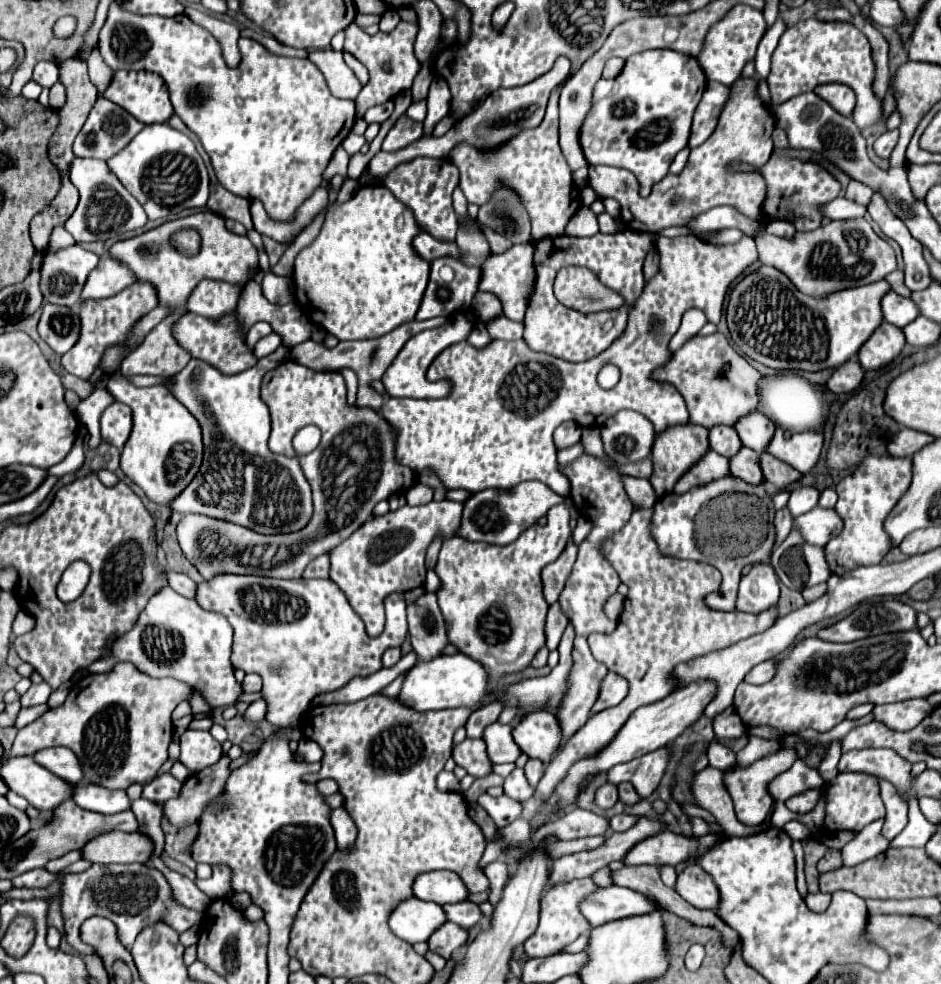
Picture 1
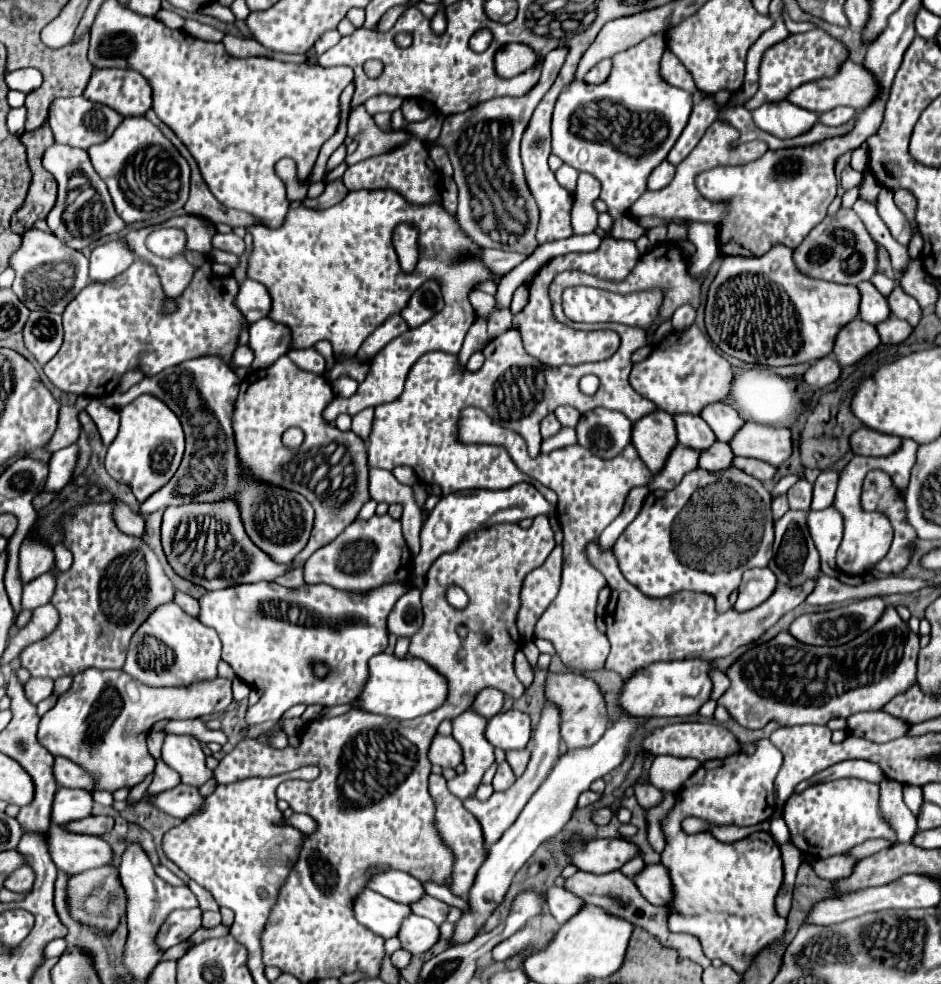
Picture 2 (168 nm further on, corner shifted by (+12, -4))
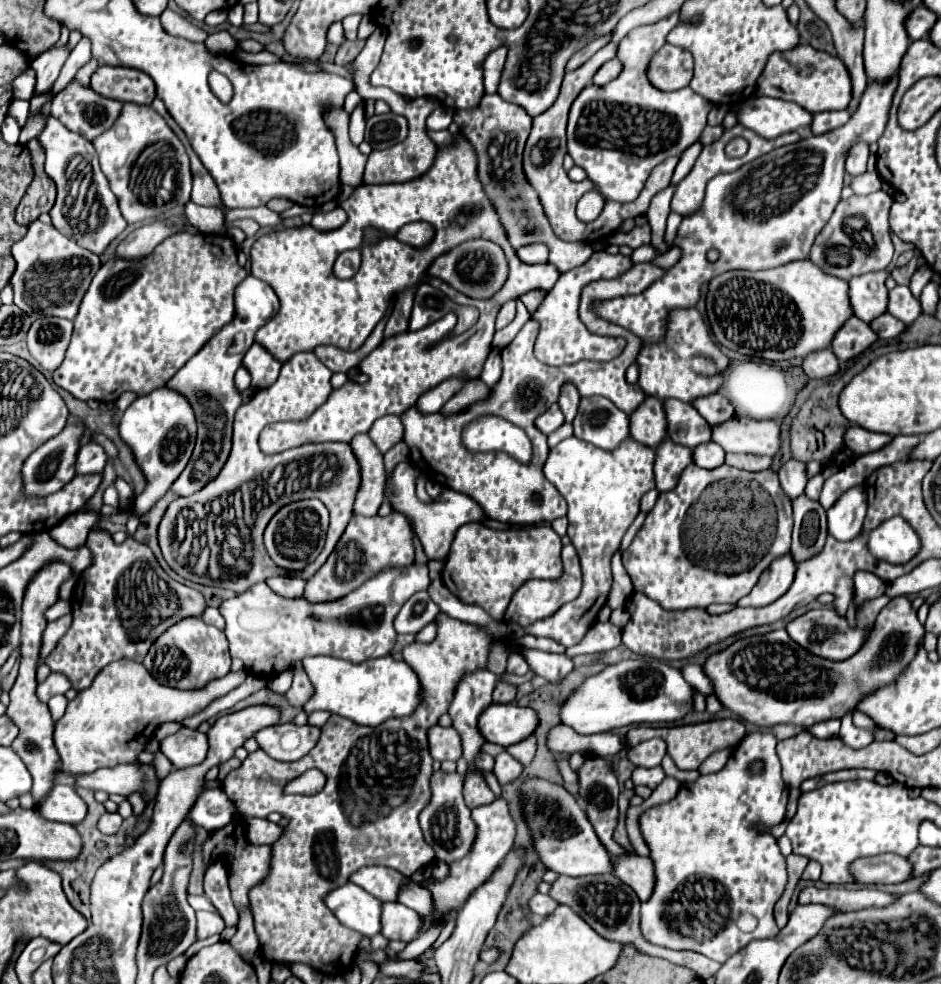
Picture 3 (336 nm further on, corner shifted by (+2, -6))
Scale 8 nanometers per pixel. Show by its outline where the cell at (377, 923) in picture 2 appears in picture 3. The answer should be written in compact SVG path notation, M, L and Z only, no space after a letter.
M352 882L334 888L326 894L324 904L334 912L334 916L348 928L360 932L362 936L374 936L380 928L380 900L374 900L368 892Z

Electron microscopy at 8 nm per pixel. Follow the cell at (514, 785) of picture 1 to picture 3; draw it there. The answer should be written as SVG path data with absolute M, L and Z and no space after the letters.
M502 752L502 754L494 756L492 772L496 774L500 784L508 784L508 782L514 782L522 774L522 764L518 760L514 760L508 752Z

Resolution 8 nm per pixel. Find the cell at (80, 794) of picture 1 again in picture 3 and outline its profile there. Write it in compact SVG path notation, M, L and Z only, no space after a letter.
M58 784L58 786L52 786L52 790L40 800L38 814L54 822L76 824L84 820L86 804L72 786Z

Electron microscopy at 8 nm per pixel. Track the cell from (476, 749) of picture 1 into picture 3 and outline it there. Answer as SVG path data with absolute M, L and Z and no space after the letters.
M432 726L428 730L428 748L434 760L458 760L462 756L462 744L458 732L454 728L442 728L442 726Z

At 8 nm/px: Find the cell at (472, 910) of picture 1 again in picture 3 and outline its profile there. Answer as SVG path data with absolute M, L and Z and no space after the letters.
M408 880L406 884L402 884L400 892L398 892L398 902L412 908L418 914L430 914L432 912L432 896L430 892L426 892L426 888L422 888L420 884Z

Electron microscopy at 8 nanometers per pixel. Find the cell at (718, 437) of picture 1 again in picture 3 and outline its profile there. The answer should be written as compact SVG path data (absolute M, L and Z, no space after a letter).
M664 400L664 412L668 422L668 436L676 444L696 448L702 442L710 442L710 424L694 410L692 404Z

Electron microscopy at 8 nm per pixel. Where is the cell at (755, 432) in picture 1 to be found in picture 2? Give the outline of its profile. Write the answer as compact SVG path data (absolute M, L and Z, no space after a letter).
M724 402L704 408L704 414L700 414L700 416L708 422L708 426L714 430L714 434L720 442L730 442L736 436L736 432L746 424L736 414L736 410Z

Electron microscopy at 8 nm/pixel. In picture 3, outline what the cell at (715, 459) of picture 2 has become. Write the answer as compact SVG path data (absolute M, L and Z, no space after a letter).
M706 442L706 444L698 444L692 450L692 460L696 466L712 470L712 468L718 468L724 464L724 454L726 452L722 452L722 448L718 448L718 444Z

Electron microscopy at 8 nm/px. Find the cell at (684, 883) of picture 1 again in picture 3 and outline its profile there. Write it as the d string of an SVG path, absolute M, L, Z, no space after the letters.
M634 852L612 856L612 874L628 884L642 902L650 898L654 890L654 866L650 858L642 858Z

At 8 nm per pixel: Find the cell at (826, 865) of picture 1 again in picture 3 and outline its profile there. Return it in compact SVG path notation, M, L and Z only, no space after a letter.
M898 854L872 856L854 864L854 876L860 884L900 884L914 878L912 872L912 864Z

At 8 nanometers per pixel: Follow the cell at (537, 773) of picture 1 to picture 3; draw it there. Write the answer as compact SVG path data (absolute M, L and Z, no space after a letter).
M528 736L528 738L524 738L524 740L516 742L516 744L510 744L506 748L506 752L512 754L518 762L522 762L526 766L526 764L532 762L532 758L536 754L536 740L534 740L534 736Z

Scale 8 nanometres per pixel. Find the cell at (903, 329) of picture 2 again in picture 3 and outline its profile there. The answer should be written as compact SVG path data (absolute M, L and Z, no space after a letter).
M884 312L882 316L878 316L876 320L870 322L870 328L878 334L878 338L882 338L882 340L892 340L892 338L896 338L896 336L902 332L904 324L902 324L898 318L894 318L894 316L890 316L888 312Z

